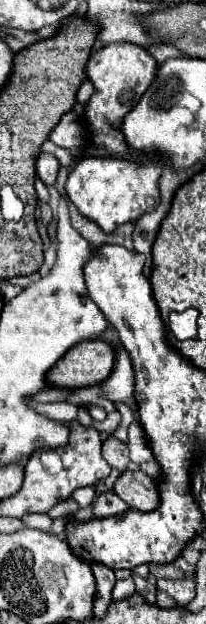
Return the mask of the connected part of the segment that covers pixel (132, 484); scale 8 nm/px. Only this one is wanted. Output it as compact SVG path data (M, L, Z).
M123 471L113 485L113 493L137 511L153 511L159 503L157 485L143 471Z

